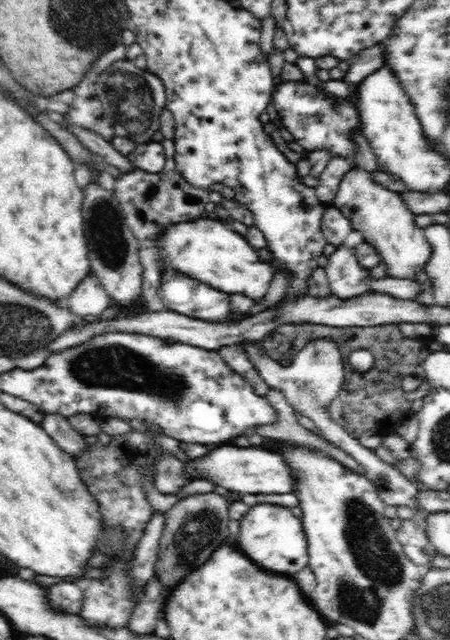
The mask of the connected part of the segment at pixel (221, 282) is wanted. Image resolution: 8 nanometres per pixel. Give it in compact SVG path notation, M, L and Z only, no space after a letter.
M214 216L197 219L193 222L181 222L163 227L162 233L155 240L161 249L157 265L162 273L165 269L179 271L203 282L221 292L243 294L258 302L267 294L269 284L275 271L269 259L263 261L255 249L241 234L225 227L225 224Z

